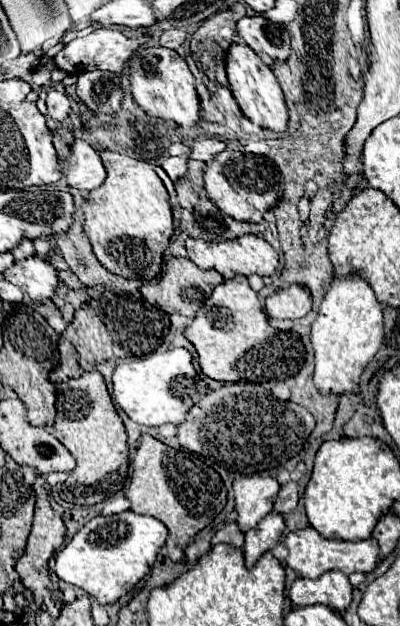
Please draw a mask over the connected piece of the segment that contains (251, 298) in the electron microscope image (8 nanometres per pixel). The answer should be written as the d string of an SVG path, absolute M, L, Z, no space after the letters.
M235 276L215 286L213 294L197 310L191 326L185 330L185 338L195 346L201 372L209 378L259 384L267 380L285 380L293 392L295 386L313 376L313 348L303 332L305 328L301 328L301 324L297 330L293 328L291 334L273 328L263 312L259 294L249 288L245 276Z

